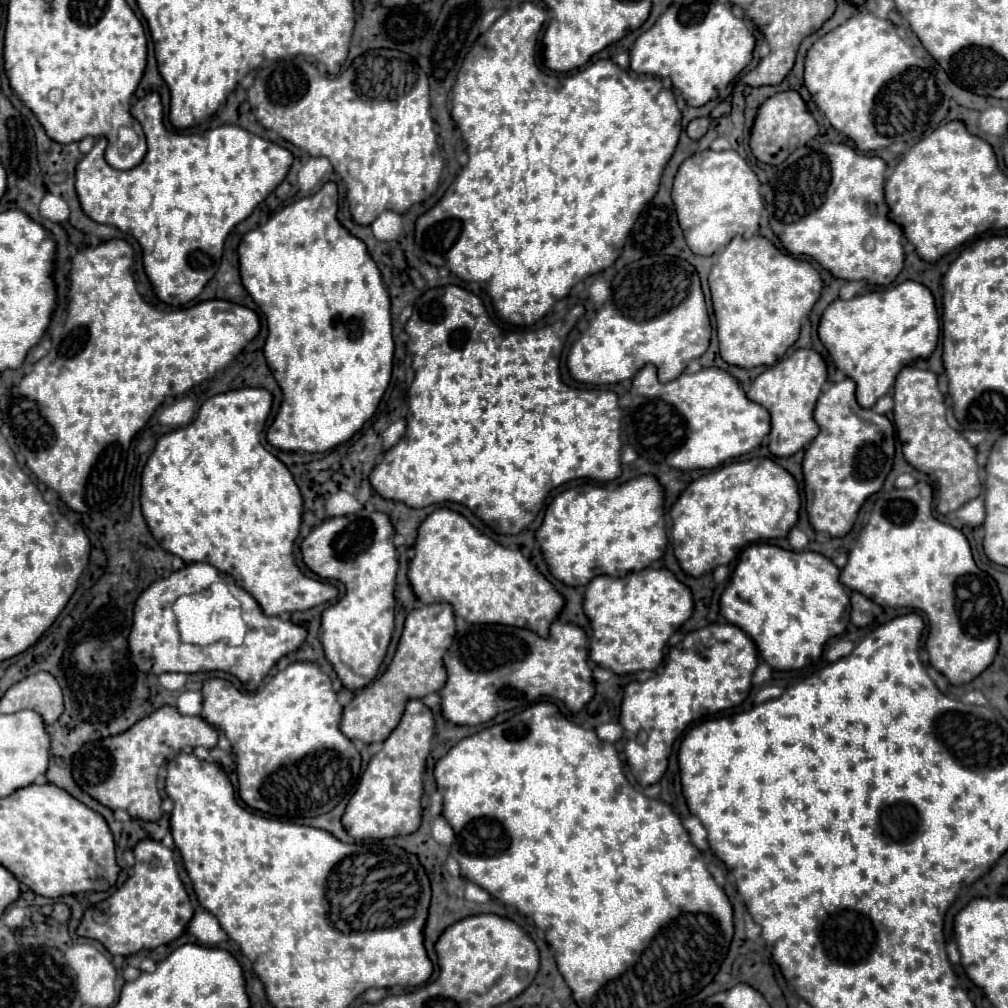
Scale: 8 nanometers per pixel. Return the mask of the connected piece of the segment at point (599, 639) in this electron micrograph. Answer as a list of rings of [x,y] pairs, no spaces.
[[[643,569],[633,571],[627,577],[615,579],[609,575],[595,577],[585,589],[583,609],[591,619],[593,637],[591,637],[591,661],[601,667],[611,669],[617,675],[635,673],[643,669],[657,669],[663,661],[663,647],[675,629],[679,629],[693,613],[693,593],[683,585],[669,569]]]

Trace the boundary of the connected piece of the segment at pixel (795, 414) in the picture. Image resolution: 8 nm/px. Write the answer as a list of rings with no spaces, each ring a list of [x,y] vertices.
[[[797,349],[787,359],[781,359],[773,367],[765,369],[749,387],[747,397],[771,413],[769,449],[775,457],[795,455],[819,433],[819,425],[813,419],[813,409],[825,381],[827,361],[815,349]]]

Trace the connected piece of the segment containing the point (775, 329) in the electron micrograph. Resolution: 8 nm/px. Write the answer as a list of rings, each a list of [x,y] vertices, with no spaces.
[[[755,235],[751,239],[735,237],[719,253],[717,263],[709,273],[709,287],[711,287],[713,309],[717,315],[717,337],[719,337],[721,357],[731,365],[749,369],[759,365],[773,365],[797,341],[801,331],[801,321],[809,315],[809,311],[821,297],[823,279],[811,263],[799,261],[793,255],[781,251],[763,235]]]

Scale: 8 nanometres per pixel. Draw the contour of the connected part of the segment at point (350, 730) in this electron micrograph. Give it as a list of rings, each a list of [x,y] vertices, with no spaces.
[[[433,603],[413,609],[405,619],[405,629],[391,667],[371,685],[361,689],[345,707],[341,721],[343,733],[353,741],[385,741],[385,737],[389,737],[389,733],[399,725],[409,699],[423,699],[425,695],[443,689],[447,681],[443,655],[453,643],[455,633],[455,613],[449,603]]]

